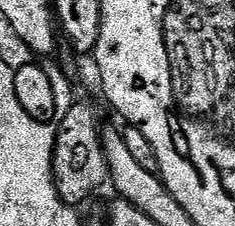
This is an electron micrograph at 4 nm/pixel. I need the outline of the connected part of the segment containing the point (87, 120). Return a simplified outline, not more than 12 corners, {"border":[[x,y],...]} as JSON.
{"border":[[74,101],[56,123],[53,179],[80,207],[109,178],[103,122]]}

